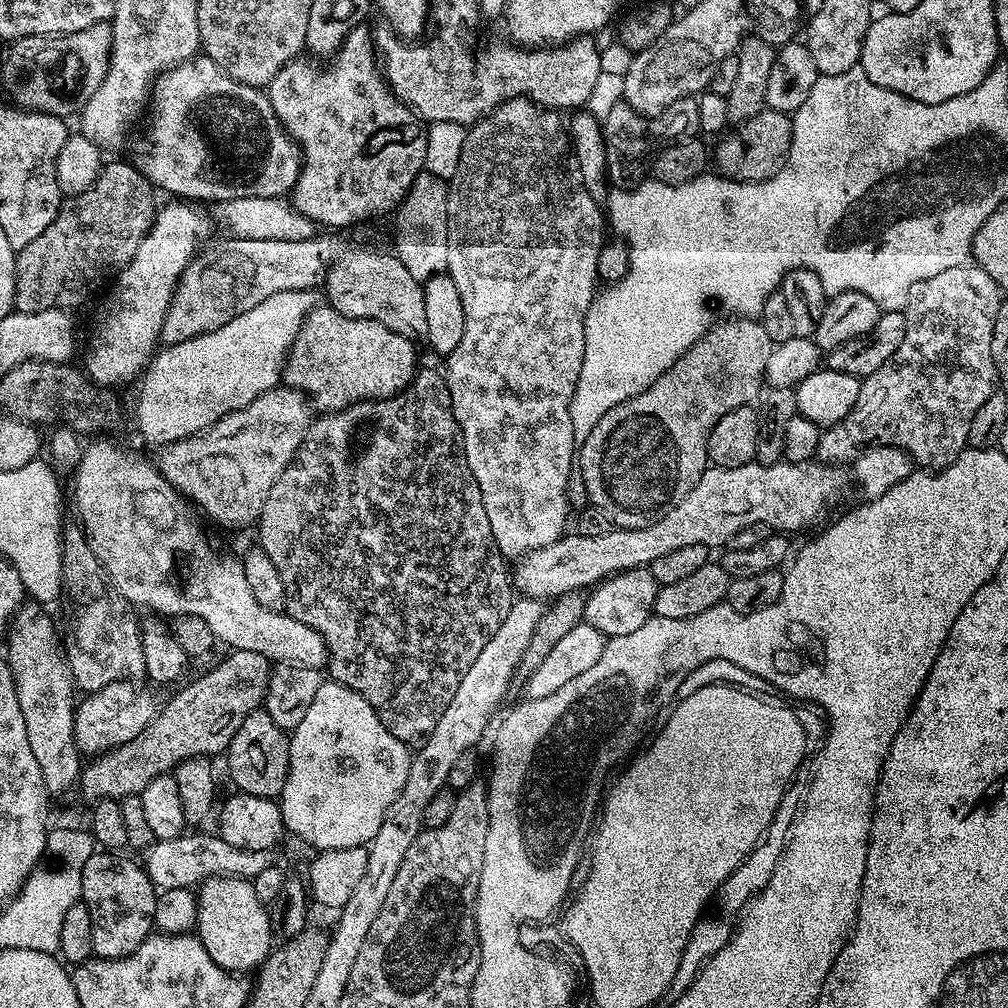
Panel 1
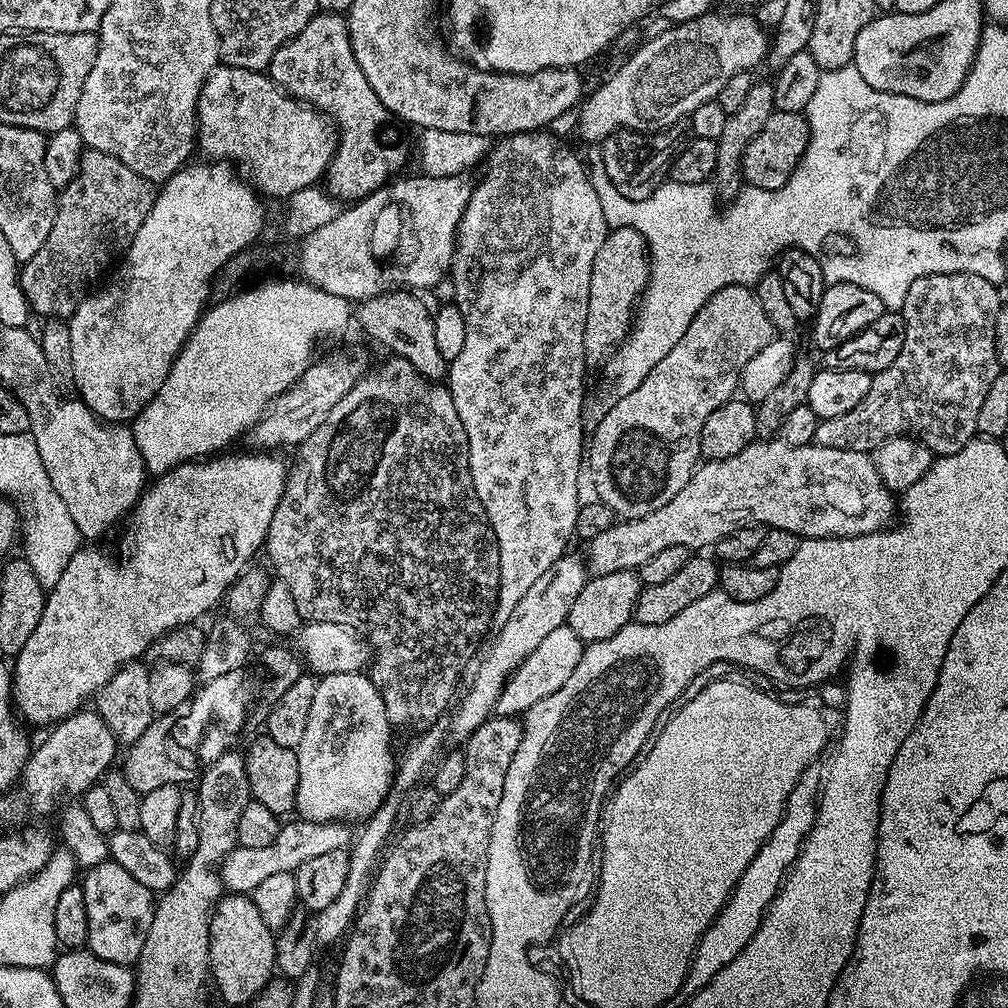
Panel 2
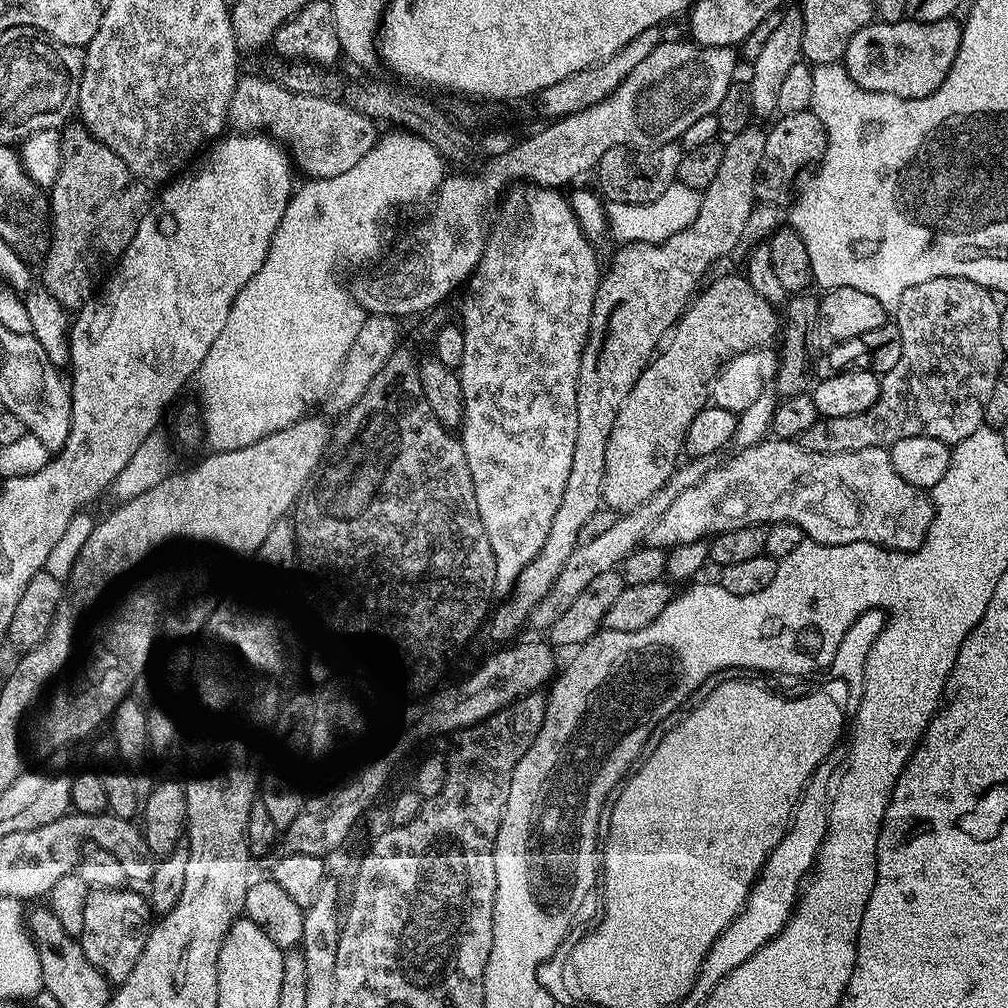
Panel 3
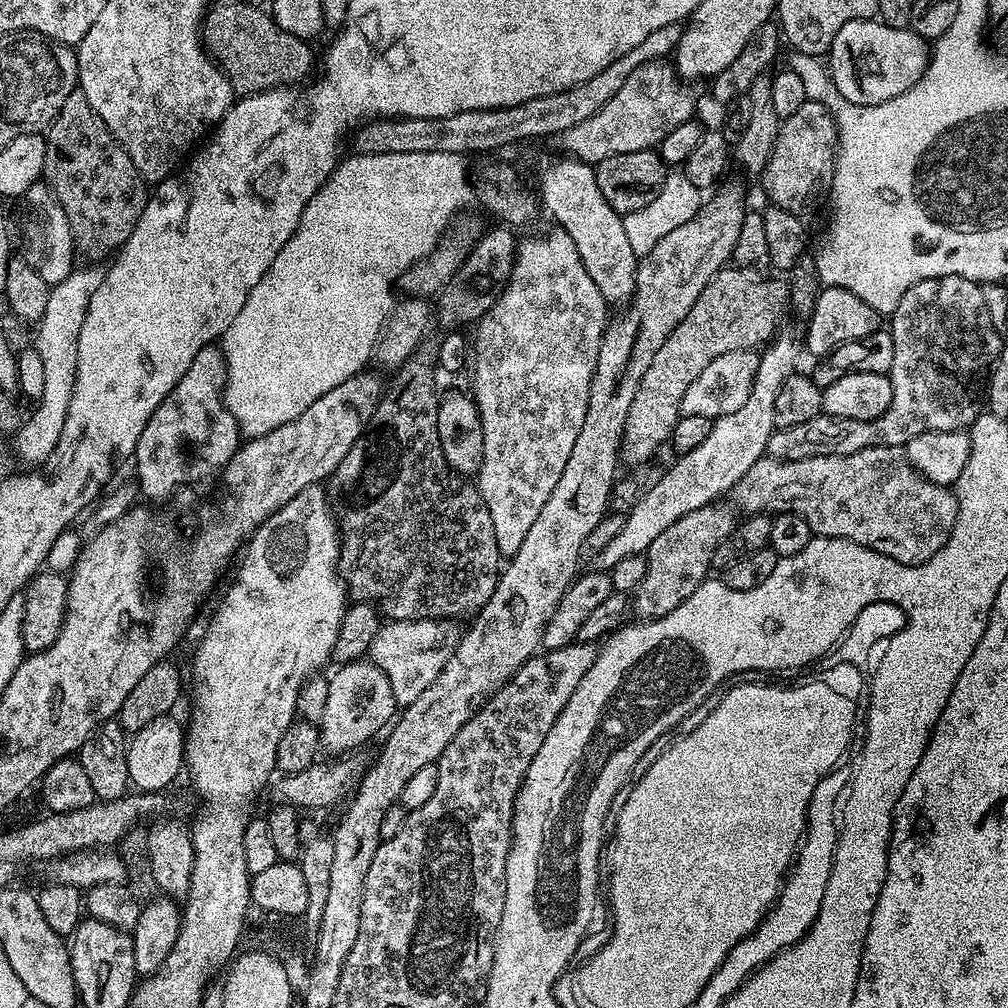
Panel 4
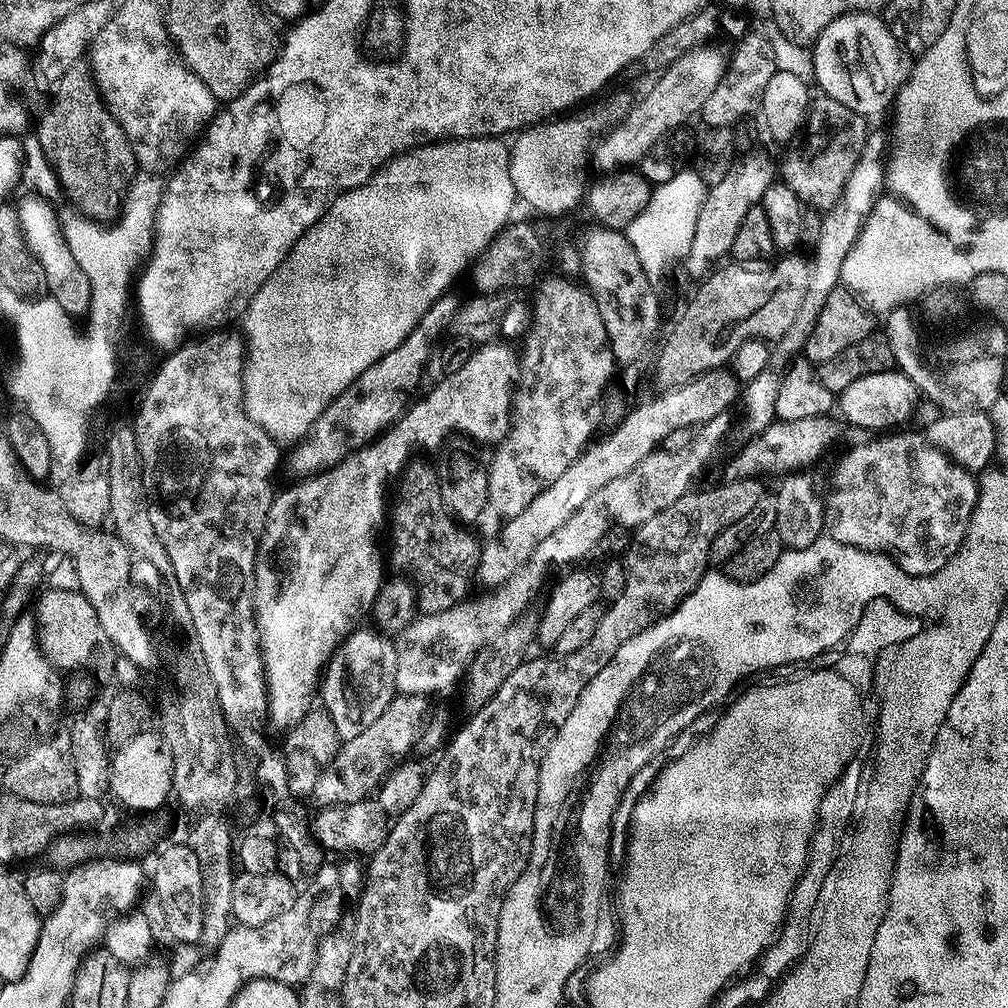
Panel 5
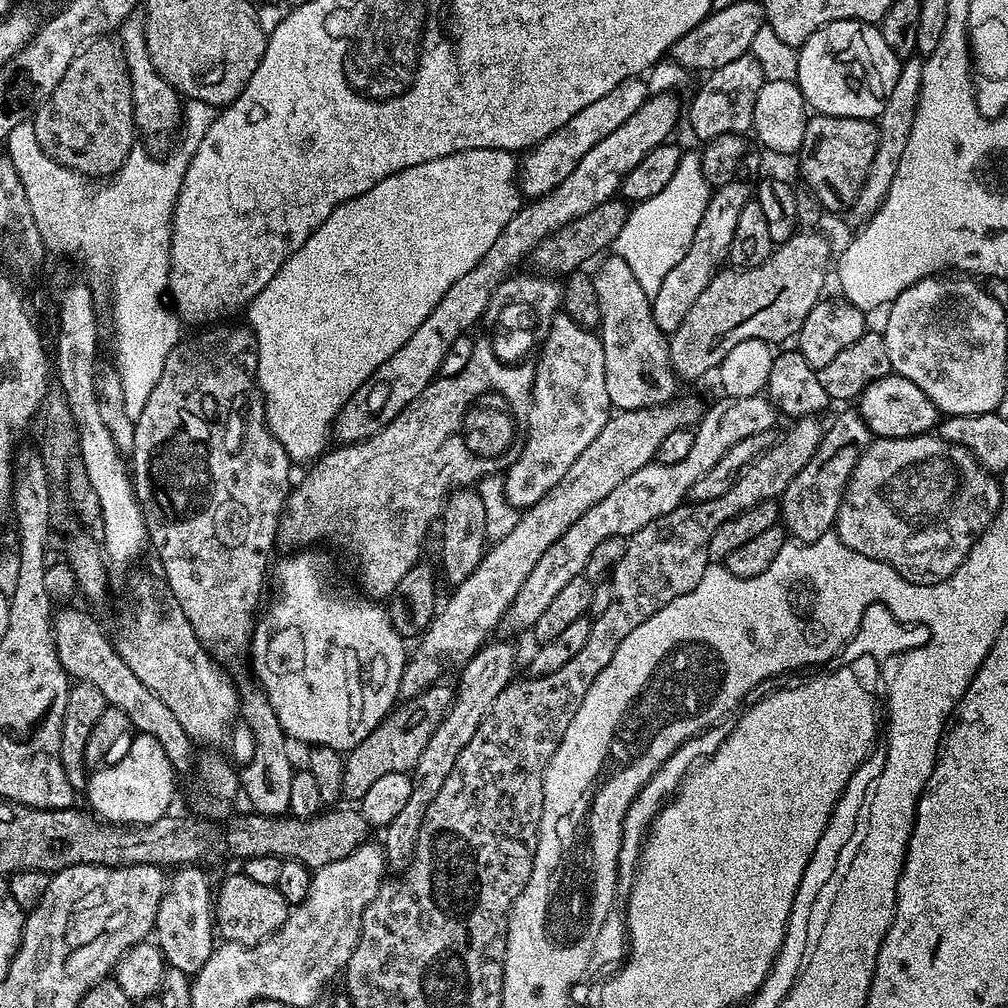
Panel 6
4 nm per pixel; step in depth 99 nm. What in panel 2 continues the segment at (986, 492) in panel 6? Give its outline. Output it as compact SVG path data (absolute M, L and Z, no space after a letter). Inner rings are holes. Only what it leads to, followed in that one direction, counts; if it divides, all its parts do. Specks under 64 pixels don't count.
M760 438L746 446L742 454L734 454L734 458L701 463L692 473L690 482L686 482L686 486L682 486L682 490L674 494L674 498L670 498L666 506L658 506L654 514L637 520L621 519L616 522L620 524L612 524L609 528L602 529L588 544L586 567L592 576L614 574L618 570L639 570L642 562L654 558L654 554L667 550L670 546L708 550L722 538L726 538L726 534L751 524L764 524L769 529L790 530L790 534L795 536L817 540L881 532L889 527L897 516L897 497L882 482L869 453L834 450L830 446L815 442L790 446L779 438Z

